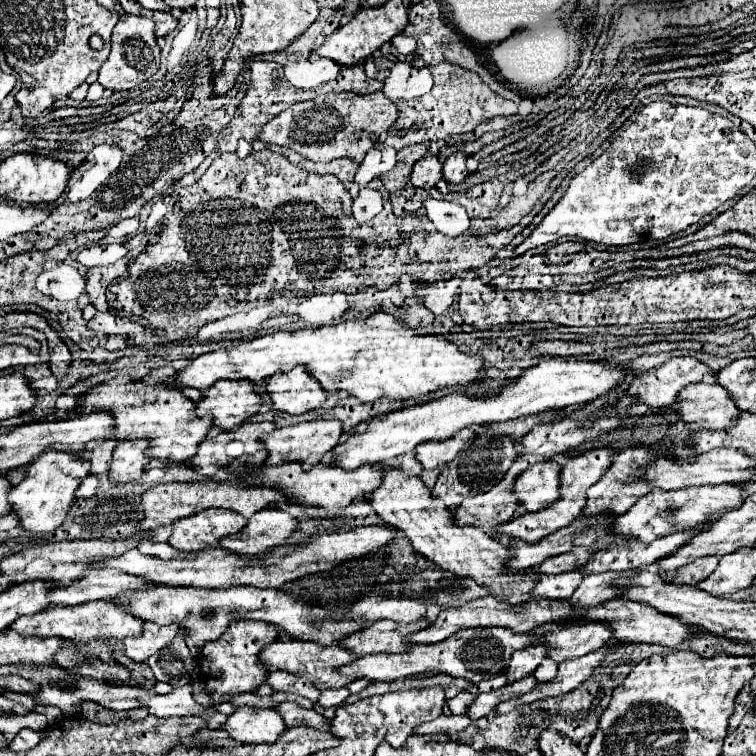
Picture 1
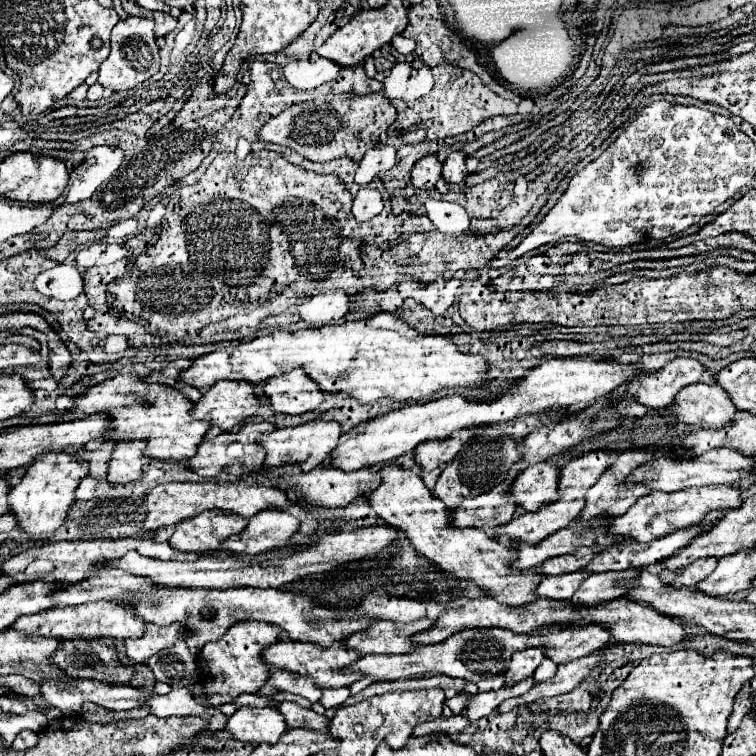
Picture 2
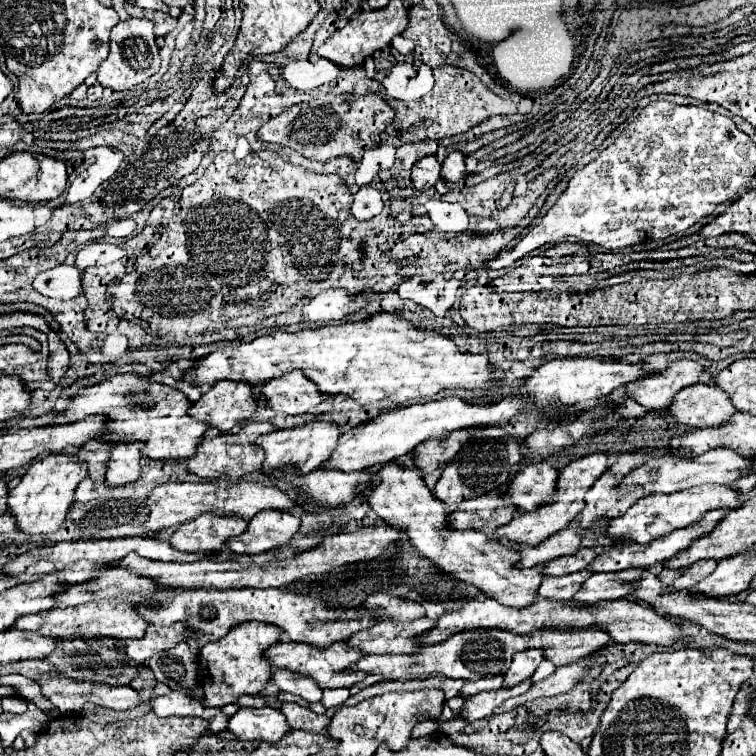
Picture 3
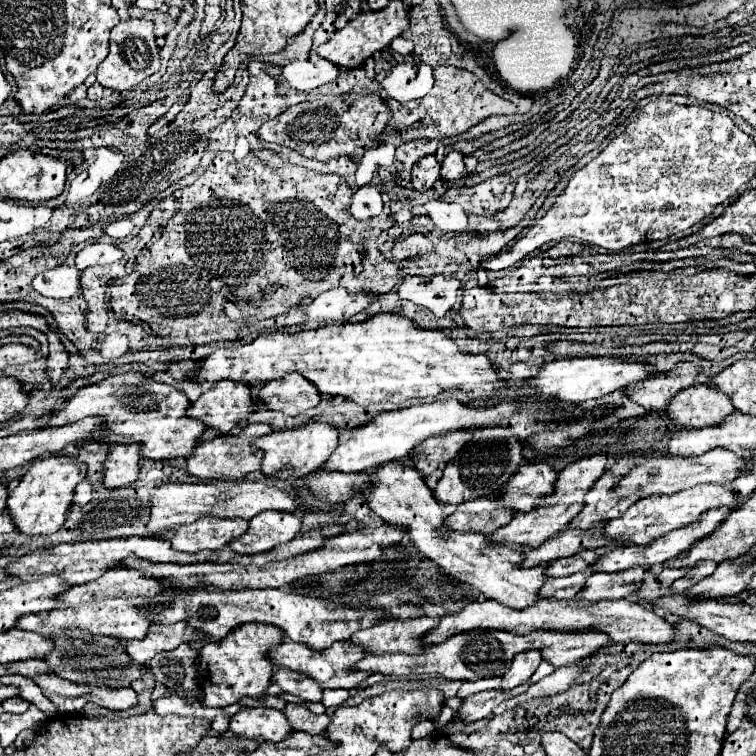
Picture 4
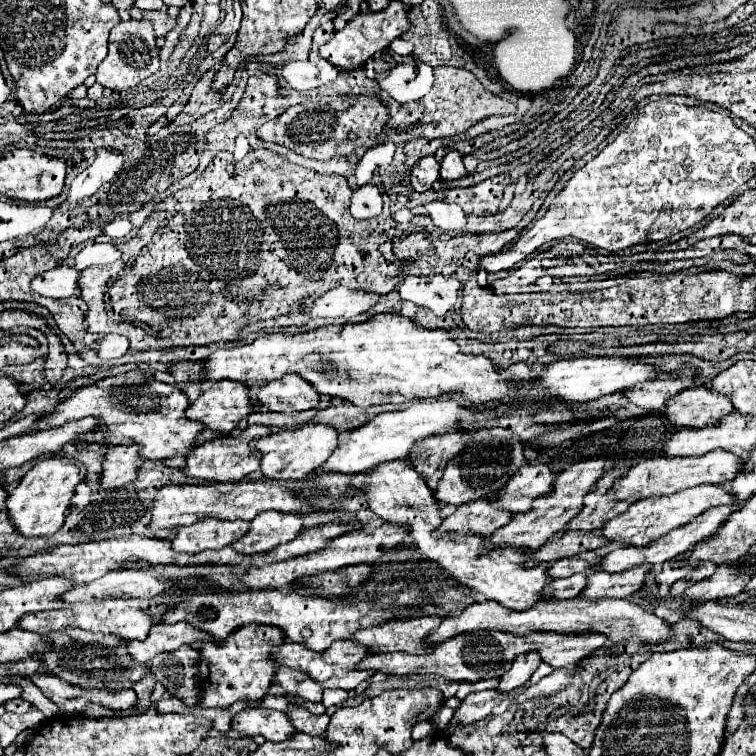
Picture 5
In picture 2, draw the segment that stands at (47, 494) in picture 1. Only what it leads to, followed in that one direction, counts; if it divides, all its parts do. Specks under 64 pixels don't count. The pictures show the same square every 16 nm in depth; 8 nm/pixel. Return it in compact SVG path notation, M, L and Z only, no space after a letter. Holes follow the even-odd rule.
M48 452L36 462L30 464L28 472L20 480L16 488L8 494L8 506L10 512L16 516L18 526L28 534L50 534L58 530L68 514L68 508L74 502L74 490L82 482L84 476L88 476L88 464L86 462L72 462L70 454L64 452Z

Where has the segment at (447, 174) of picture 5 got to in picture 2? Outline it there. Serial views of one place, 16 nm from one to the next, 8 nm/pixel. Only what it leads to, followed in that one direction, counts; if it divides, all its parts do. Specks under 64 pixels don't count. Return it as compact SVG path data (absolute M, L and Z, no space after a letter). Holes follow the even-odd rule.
M452 152L444 164L442 164L442 178L446 182L460 182L466 178L466 154L464 152Z

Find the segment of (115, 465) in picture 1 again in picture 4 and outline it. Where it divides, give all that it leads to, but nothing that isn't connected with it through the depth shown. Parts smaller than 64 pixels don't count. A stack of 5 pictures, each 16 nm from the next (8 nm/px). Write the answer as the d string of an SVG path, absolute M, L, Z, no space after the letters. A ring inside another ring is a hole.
M116 444L110 446L104 460L104 488L120 488L138 478L140 444Z

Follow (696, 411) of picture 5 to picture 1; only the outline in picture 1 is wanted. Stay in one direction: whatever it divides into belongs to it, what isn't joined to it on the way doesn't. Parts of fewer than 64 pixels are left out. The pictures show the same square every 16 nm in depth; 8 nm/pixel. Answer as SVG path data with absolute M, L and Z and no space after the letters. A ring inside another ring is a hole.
M700 382L700 384L690 384L680 392L680 396L676 398L674 412L686 424L696 424L698 428L720 430L720 428L728 428L728 426L736 424L736 414L740 410L736 408L736 404L732 404L732 398L728 396L728 392L724 392L724 388L720 384Z

